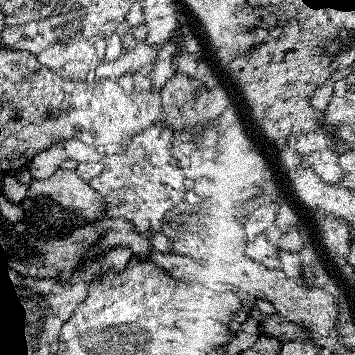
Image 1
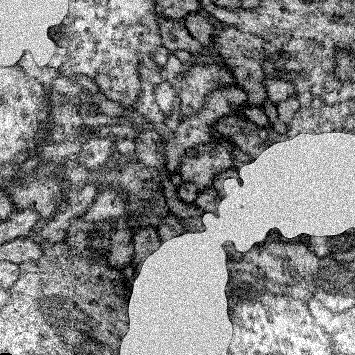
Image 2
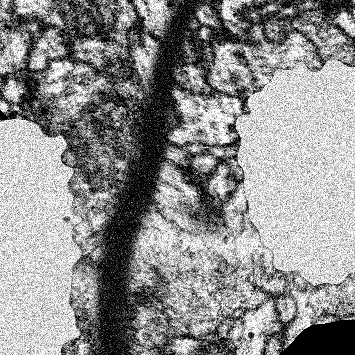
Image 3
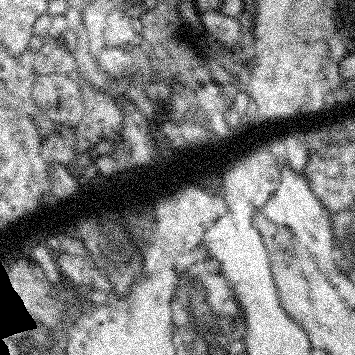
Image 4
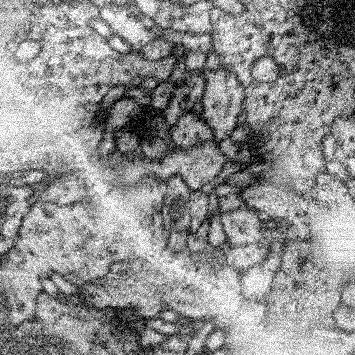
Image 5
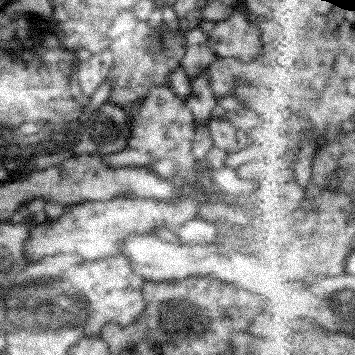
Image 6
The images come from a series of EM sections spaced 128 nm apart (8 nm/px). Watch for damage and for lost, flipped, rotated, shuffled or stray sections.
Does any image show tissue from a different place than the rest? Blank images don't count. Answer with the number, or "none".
none

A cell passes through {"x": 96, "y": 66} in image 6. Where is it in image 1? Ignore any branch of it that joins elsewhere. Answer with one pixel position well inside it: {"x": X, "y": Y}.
{"x": 141, "y": 57}

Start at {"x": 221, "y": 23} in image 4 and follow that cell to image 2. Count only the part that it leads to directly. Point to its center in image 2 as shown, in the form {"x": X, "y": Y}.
{"x": 5, "y": 271}

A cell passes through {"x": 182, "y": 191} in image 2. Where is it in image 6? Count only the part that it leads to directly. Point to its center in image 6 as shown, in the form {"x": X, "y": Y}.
{"x": 216, "y": 157}

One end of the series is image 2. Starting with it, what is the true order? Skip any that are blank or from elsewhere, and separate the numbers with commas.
2, 1, 5, 6, 3, 4

